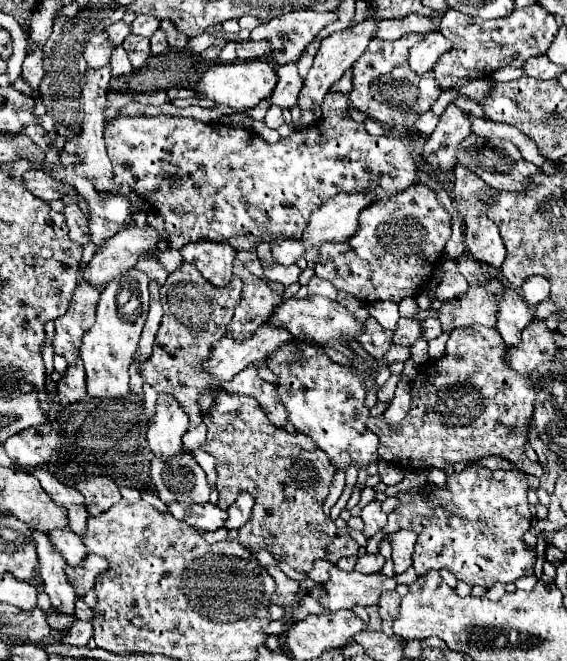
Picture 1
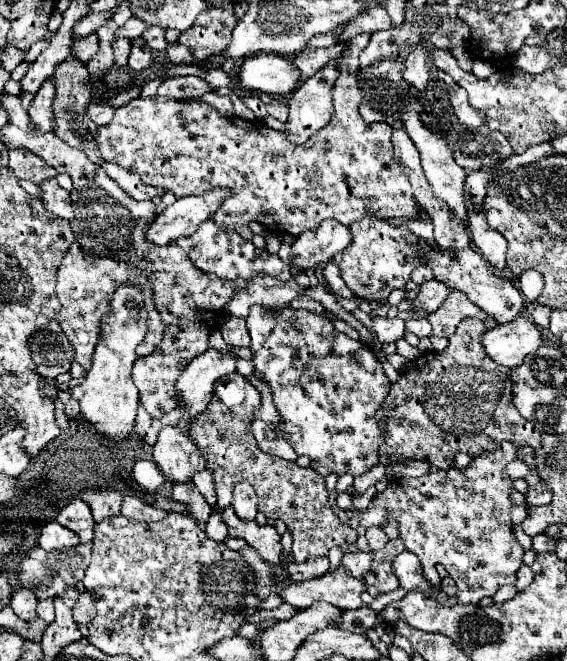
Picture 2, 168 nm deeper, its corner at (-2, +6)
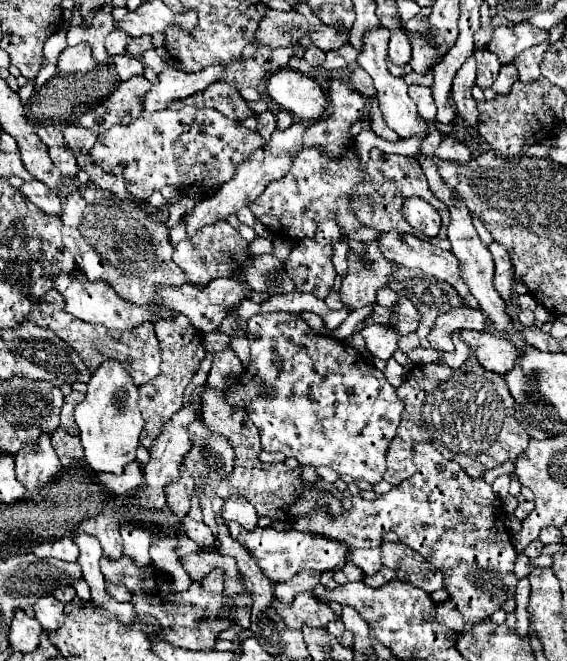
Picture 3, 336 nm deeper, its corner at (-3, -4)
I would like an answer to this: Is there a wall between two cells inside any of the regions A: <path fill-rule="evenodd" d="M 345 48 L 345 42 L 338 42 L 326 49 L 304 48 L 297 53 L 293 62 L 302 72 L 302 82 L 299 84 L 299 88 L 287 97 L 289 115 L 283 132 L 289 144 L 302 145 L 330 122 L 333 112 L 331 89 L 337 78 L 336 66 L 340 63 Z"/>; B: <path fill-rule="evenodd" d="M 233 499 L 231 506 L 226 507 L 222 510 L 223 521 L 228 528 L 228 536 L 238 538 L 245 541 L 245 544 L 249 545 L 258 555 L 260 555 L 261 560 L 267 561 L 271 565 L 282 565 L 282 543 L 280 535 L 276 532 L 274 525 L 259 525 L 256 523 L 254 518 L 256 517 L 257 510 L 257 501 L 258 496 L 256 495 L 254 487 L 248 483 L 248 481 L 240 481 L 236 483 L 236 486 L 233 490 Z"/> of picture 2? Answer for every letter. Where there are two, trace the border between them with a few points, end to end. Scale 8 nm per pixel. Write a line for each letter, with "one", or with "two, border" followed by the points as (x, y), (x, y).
A: two, border (340, 58), (331, 59), (318, 71), (302, 81)
B: two, border (231, 506), (234, 512), (244, 520), (253, 520)

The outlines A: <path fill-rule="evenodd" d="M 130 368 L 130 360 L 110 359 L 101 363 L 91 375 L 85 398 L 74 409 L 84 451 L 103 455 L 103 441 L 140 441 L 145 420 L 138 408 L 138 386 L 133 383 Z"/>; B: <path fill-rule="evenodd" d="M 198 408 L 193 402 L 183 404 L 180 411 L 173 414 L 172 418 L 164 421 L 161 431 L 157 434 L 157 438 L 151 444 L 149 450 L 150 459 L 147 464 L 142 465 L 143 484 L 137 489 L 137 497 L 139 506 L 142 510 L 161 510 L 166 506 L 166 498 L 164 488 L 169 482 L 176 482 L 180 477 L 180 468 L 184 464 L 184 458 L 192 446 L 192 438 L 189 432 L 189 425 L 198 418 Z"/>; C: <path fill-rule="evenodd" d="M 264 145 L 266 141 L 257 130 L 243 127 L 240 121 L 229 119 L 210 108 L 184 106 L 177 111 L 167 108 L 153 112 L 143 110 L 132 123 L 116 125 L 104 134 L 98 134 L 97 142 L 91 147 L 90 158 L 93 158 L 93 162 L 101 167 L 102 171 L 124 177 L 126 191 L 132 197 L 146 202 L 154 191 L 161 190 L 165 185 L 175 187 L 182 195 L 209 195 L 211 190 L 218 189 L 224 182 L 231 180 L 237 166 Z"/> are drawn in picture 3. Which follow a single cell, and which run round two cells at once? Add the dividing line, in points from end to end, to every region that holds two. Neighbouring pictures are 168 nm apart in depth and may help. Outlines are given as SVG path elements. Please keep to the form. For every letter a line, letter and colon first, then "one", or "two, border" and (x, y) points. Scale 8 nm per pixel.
A: one
B: one
C: one

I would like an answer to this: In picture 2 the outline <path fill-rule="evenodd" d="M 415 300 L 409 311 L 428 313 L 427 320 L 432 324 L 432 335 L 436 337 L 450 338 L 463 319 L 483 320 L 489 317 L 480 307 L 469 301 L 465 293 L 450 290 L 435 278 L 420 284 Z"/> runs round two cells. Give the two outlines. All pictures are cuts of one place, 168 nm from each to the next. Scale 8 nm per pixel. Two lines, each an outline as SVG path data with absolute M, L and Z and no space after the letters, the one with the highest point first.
M435 278L426 283L420 284L420 291L416 295L416 301L412 303L409 311L418 313L425 311L428 314L434 313L444 303L445 297L450 294L450 288L441 284Z
M450 290L450 294L445 297L444 303L440 304L440 308L436 312L429 314L427 320L432 324L433 336L450 338L463 319L483 320L486 317L489 315L469 301L465 293Z

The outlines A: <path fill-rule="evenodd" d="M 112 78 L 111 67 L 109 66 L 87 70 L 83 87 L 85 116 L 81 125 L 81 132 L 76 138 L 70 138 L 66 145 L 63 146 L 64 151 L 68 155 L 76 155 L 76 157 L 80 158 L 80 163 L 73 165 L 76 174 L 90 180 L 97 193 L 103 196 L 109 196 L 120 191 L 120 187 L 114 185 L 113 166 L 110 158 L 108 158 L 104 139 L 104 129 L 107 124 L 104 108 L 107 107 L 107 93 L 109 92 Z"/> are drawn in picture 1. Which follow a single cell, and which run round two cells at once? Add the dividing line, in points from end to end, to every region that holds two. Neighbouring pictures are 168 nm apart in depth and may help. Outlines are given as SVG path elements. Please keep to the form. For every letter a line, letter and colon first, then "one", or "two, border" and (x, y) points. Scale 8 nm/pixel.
A: one

